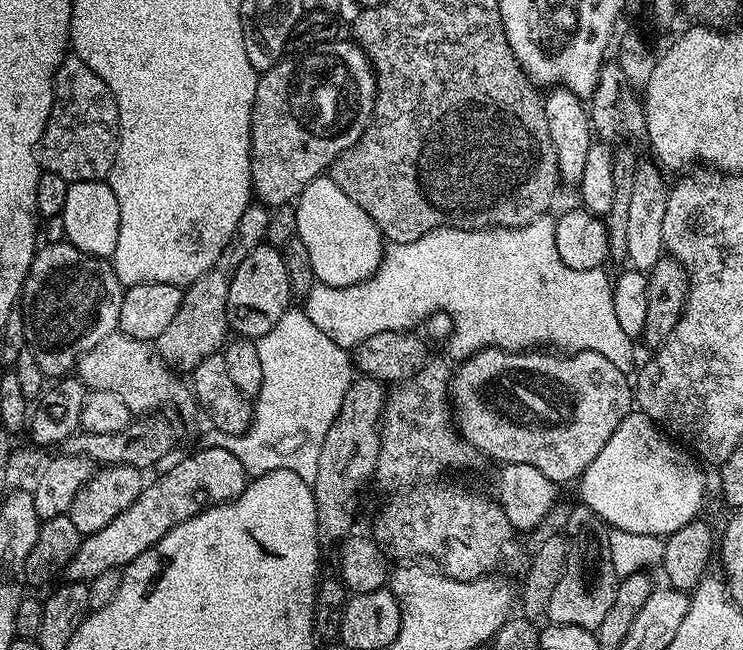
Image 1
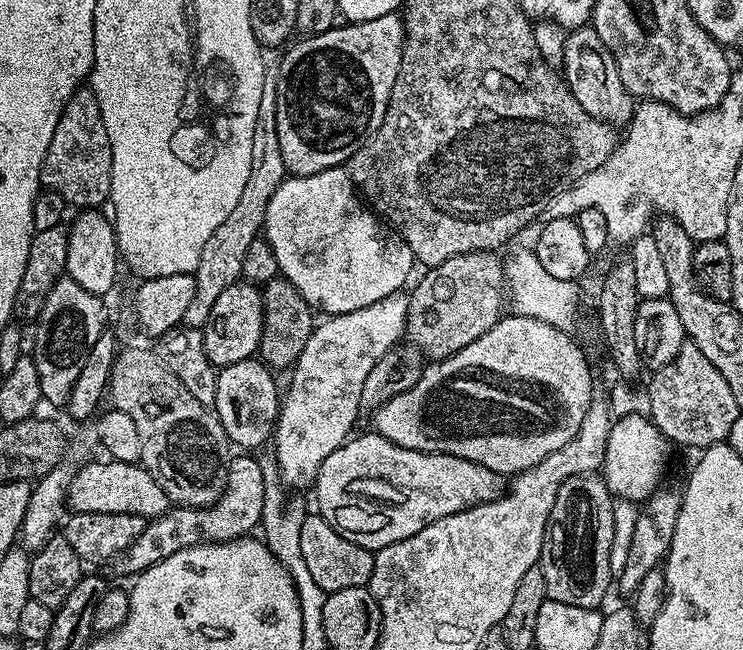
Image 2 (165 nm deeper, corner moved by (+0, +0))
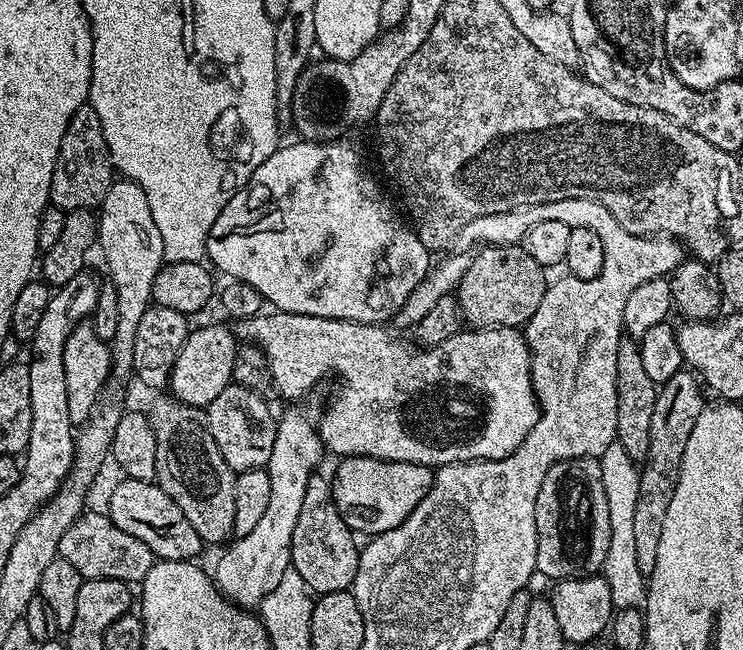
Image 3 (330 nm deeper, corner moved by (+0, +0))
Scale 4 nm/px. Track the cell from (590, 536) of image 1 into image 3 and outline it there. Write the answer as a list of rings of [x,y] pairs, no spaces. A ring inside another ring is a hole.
[[[597,457],[566,458],[546,470],[546,478],[542,478],[542,486],[534,502],[534,526],[538,534],[536,571],[541,577],[544,575],[548,582],[595,576],[603,569],[606,550],[610,546],[610,509],[606,506],[606,489],[602,487],[602,466]]]

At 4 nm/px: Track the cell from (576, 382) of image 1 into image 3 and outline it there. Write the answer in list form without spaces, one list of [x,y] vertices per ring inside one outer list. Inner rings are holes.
[[[268,310],[263,314],[250,317],[248,320],[239,321],[238,332],[241,337],[247,338],[264,352],[268,360],[268,369],[272,375],[272,387],[278,393],[281,392],[288,402],[296,402],[299,396],[304,396],[319,380],[324,380],[333,372],[340,379],[340,385],[336,388],[336,397],[332,405],[324,412],[324,417],[318,420],[318,433],[323,447],[333,452],[336,458],[349,456],[369,456],[372,459],[380,459],[392,462],[418,463],[429,466],[442,464],[457,464],[458,462],[470,462],[471,460],[501,460],[514,450],[530,434],[530,430],[538,422],[540,406],[536,402],[536,392],[532,388],[532,358],[528,355],[528,342],[524,338],[520,328],[473,328],[461,330],[446,342],[420,347],[415,343],[407,344],[399,340],[392,332],[387,332],[387,327],[374,324],[355,324],[352,320],[331,320],[330,318],[318,318],[306,314],[290,314],[279,310]]]

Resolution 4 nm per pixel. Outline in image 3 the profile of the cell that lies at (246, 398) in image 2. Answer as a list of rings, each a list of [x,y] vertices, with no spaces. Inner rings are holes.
[[[233,382],[226,386],[226,390],[222,390],[222,394],[218,394],[218,398],[214,398],[214,402],[208,404],[206,415],[210,435],[213,436],[214,443],[218,445],[222,458],[226,458],[226,466],[230,466],[233,473],[239,474],[255,468],[267,469],[268,467],[270,452],[274,447],[278,420],[275,415],[272,417],[272,412],[268,409],[268,404],[264,400],[267,399],[261,393]]]

